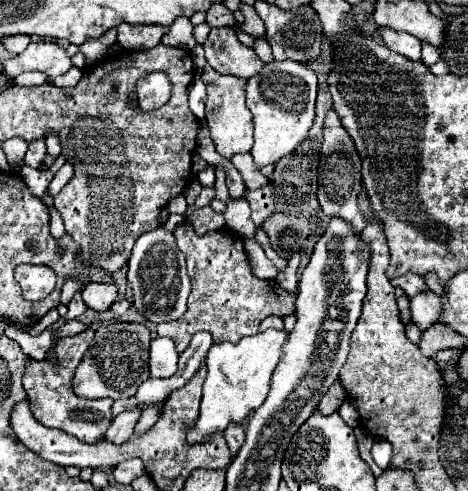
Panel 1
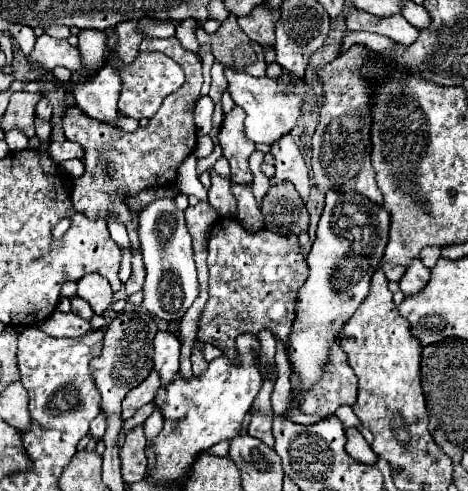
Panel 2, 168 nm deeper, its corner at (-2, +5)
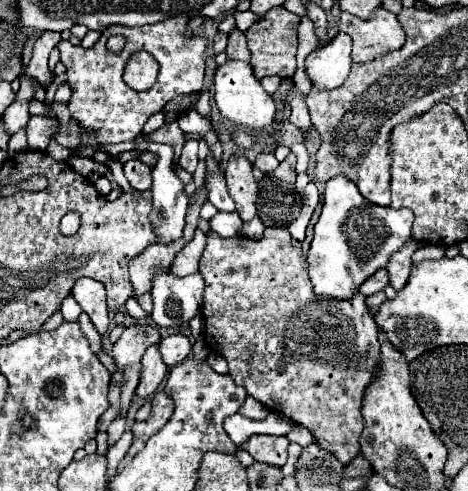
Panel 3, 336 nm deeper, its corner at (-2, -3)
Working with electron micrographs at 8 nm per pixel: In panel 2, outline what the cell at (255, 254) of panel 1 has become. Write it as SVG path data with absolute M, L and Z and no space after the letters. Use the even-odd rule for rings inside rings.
M232 184L232 192L238 198L238 222L246 230L252 230L252 232L264 228L264 218L262 218L262 212L258 208L256 198L252 196L250 186Z

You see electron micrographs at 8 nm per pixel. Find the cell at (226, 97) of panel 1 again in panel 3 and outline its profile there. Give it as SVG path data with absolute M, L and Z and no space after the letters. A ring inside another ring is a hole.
M236 152L228 160L226 166L226 184L232 200L236 202L236 210L244 222L256 216L256 200L258 200L258 184L252 176L252 164L242 154Z

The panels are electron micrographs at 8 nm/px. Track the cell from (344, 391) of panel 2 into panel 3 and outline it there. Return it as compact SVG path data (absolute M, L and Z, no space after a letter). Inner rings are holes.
M266 228L264 236L260 240L250 240L246 236L222 238L216 232L208 232L208 244L206 244L206 250L200 258L200 274L204 276L204 282L206 282L204 304L202 304L202 316L204 316L204 322L206 322L204 340L206 340L206 344L212 352L226 358L232 380L238 386L246 388L246 392L250 392L252 398L266 404L266 408L270 408L272 412L286 414L294 422L306 426L318 438L320 446L330 448L334 452L334 456L338 456L338 460L342 460L342 464L348 464L354 456L358 456L358 452L360 452L358 438L360 438L360 432L364 428L364 420L362 420L362 414L360 414L362 396L364 396L364 390L366 390L366 386L372 378L372 368L378 360L378 348L380 348L380 344L378 344L378 326L376 326L372 314L364 312L364 304L366 304L364 300L366 298L362 294L354 296L354 300L344 300L344 302L330 300L328 296L316 298L316 294L312 290L312 284L310 284L310 278L308 278L306 258L304 258L300 248L292 246L292 236L286 228Z

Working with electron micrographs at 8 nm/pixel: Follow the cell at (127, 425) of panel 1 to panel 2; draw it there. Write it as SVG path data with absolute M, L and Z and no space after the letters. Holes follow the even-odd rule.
M152 370L150 376L148 376L140 386L132 388L132 390L126 394L126 398L124 398L124 402L122 402L122 420L128 420L128 418L134 414L136 408L140 408L140 406L152 402L158 388L160 388L160 384L158 384L158 372Z

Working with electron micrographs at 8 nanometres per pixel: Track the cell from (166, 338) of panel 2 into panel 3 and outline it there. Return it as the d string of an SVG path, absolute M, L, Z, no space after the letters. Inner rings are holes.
M172 334L168 338L162 338L160 344L158 344L158 350L160 350L160 356L162 360L172 368L174 364L182 362L188 354L190 354L190 340L184 336L184 334Z

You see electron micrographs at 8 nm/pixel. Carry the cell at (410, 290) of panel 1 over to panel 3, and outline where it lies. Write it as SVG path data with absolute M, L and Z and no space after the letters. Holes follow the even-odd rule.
M380 268L380 270L378 270L374 276L370 276L370 280L366 280L366 284L362 284L360 292L362 292L364 296L372 296L374 292L384 290L388 284L390 284L388 270L386 270L386 268Z

